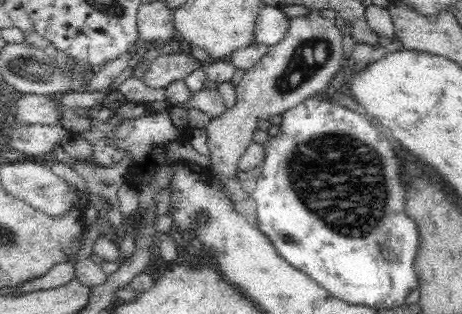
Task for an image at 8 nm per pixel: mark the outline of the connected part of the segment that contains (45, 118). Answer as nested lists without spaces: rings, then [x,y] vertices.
[[[22,93],[17,100],[17,122],[29,124],[58,124],[57,107],[47,95]]]

